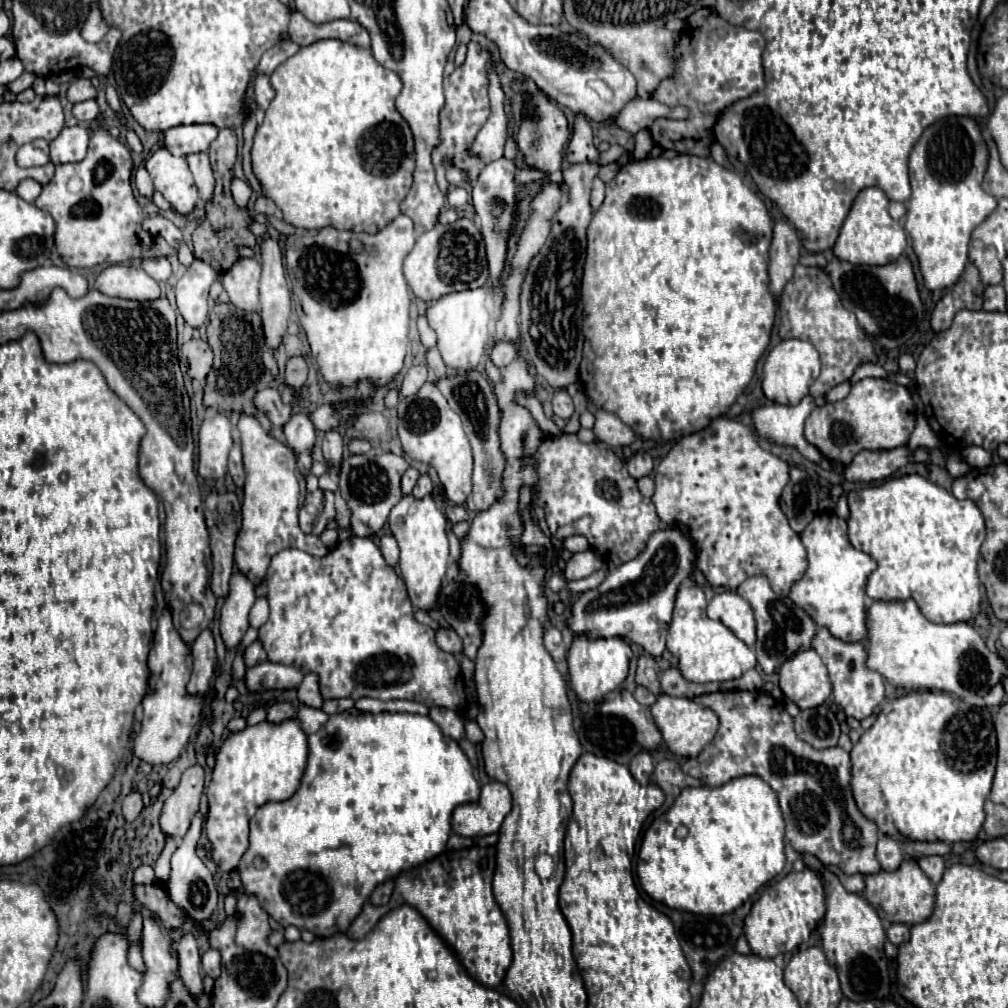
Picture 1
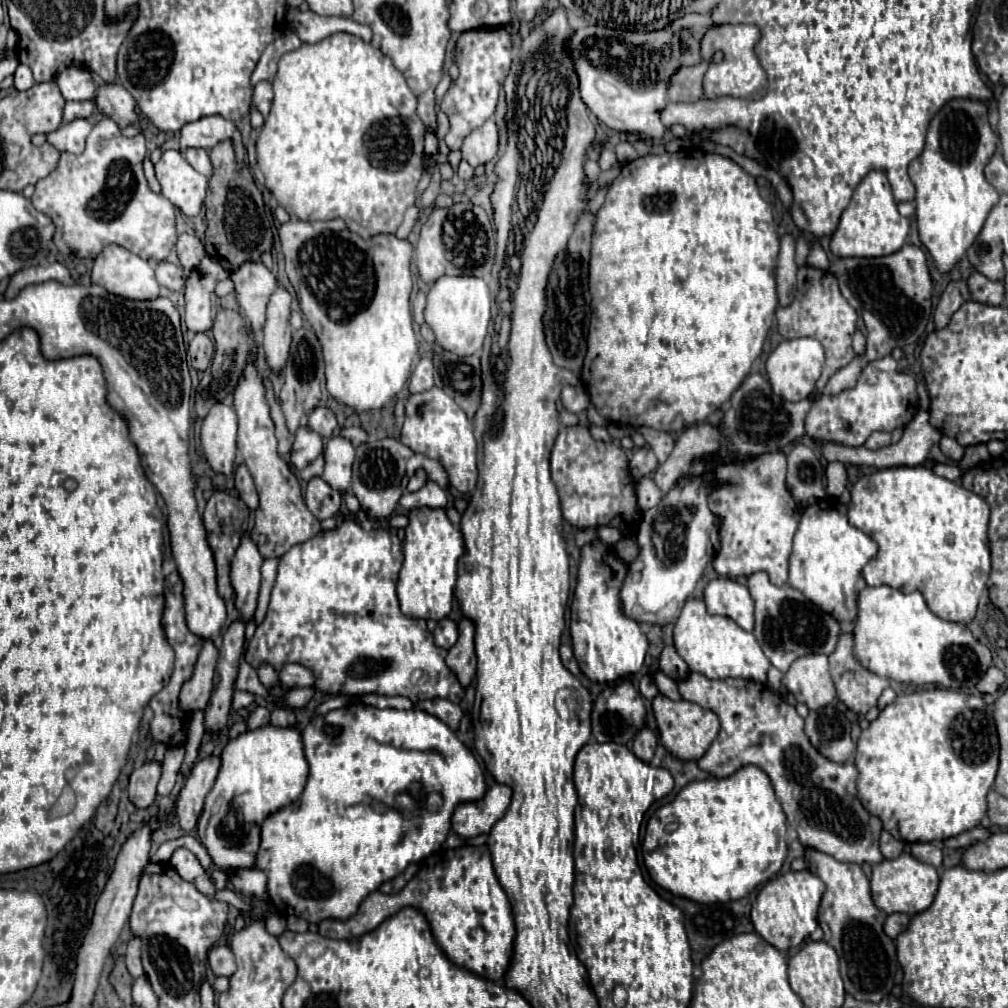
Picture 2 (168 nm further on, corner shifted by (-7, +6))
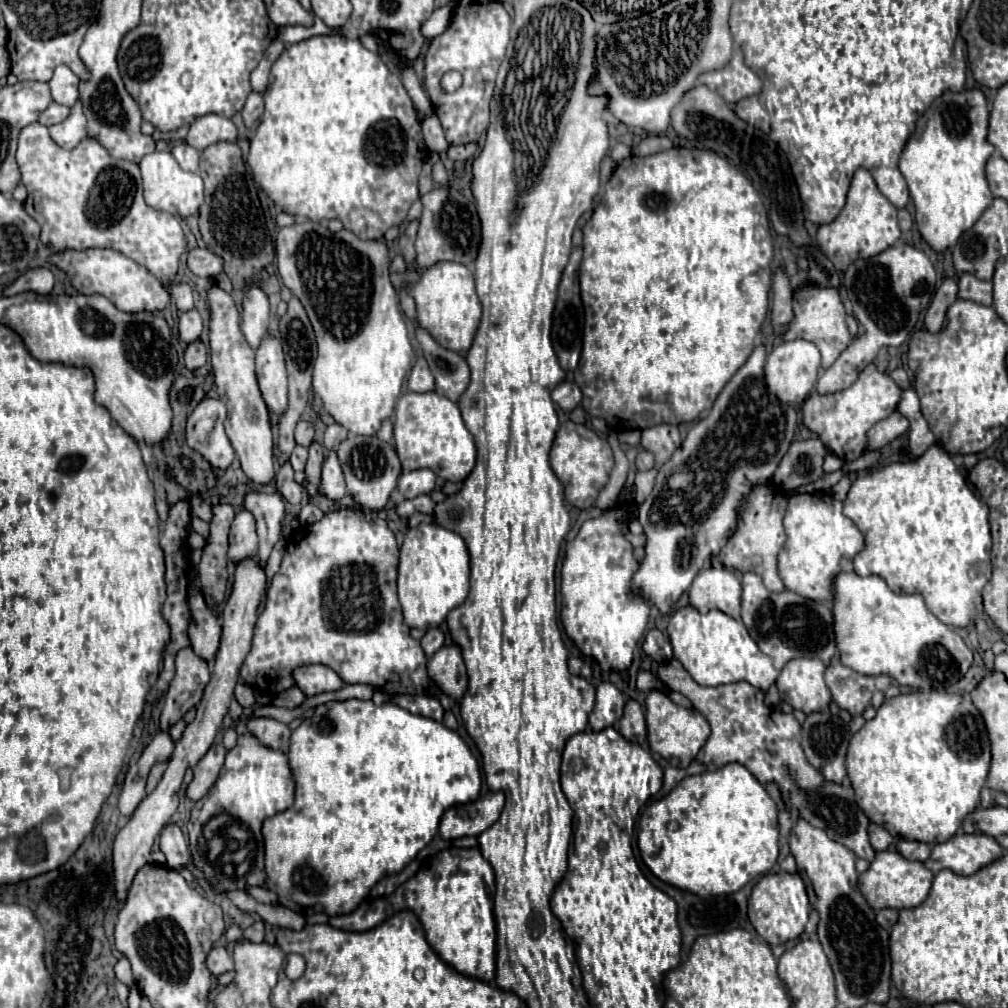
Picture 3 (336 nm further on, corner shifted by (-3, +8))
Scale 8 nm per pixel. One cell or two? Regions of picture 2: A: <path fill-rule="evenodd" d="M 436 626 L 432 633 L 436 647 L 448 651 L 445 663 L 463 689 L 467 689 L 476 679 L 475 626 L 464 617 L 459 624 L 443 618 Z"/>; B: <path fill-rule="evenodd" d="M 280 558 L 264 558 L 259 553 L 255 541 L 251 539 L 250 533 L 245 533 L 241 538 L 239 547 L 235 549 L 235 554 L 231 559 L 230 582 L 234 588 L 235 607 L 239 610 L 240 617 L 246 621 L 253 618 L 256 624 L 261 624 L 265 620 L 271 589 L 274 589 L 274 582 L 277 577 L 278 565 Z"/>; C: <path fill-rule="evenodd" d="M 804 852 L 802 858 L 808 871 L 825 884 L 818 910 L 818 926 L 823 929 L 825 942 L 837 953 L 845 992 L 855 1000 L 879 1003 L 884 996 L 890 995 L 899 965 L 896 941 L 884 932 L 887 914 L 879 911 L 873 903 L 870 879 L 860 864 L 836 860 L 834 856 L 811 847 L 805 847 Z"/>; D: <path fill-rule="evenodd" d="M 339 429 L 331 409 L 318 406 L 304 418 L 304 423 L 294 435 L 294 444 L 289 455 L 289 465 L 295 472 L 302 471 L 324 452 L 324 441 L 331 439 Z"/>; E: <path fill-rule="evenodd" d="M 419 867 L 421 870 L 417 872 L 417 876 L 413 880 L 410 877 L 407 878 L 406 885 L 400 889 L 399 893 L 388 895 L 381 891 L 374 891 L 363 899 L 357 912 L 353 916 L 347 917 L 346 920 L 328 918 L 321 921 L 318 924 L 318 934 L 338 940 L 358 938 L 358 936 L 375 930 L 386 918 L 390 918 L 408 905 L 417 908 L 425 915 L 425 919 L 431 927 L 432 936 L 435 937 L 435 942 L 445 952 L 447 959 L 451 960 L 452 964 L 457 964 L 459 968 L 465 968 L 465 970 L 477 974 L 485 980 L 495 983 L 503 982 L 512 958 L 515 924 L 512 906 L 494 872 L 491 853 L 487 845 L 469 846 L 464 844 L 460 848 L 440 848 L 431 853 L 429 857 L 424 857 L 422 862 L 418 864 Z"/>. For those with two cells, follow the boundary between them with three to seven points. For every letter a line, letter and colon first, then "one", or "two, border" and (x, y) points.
A: two, border (458, 624), (458, 635), (448, 651)
B: two, border (264, 558), (260, 565), (259, 589), (257, 603), (253, 612), (254, 617)
C: one
D: two, border (304, 422), (314, 431), (324, 440)
E: one

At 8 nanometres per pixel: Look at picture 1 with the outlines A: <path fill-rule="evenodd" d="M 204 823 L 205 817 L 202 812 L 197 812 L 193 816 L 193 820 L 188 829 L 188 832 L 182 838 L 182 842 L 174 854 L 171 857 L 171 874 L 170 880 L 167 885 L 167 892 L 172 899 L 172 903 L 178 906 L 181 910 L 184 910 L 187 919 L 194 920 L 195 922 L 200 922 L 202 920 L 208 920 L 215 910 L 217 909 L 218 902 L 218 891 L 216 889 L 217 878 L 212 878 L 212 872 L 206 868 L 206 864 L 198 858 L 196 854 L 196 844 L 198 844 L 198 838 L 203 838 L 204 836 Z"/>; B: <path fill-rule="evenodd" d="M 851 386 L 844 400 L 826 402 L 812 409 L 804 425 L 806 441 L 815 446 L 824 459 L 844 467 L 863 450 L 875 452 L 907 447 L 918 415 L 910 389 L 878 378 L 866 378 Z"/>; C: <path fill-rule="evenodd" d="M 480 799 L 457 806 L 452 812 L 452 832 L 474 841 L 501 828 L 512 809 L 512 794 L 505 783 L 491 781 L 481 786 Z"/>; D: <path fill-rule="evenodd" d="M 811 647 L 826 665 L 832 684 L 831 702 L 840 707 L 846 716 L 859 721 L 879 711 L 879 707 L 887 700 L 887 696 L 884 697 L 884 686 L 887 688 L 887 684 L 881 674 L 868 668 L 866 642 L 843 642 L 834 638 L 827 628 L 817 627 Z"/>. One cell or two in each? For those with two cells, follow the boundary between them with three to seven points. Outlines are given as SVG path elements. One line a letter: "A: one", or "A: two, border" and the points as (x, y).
A: one
B: one
C: one
D: one

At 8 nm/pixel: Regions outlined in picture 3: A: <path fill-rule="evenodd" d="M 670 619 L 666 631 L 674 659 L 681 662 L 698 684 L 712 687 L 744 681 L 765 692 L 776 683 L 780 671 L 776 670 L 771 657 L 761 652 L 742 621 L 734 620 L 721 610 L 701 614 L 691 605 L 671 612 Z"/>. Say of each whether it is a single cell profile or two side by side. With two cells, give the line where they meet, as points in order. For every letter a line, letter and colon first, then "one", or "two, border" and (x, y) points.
A: one

